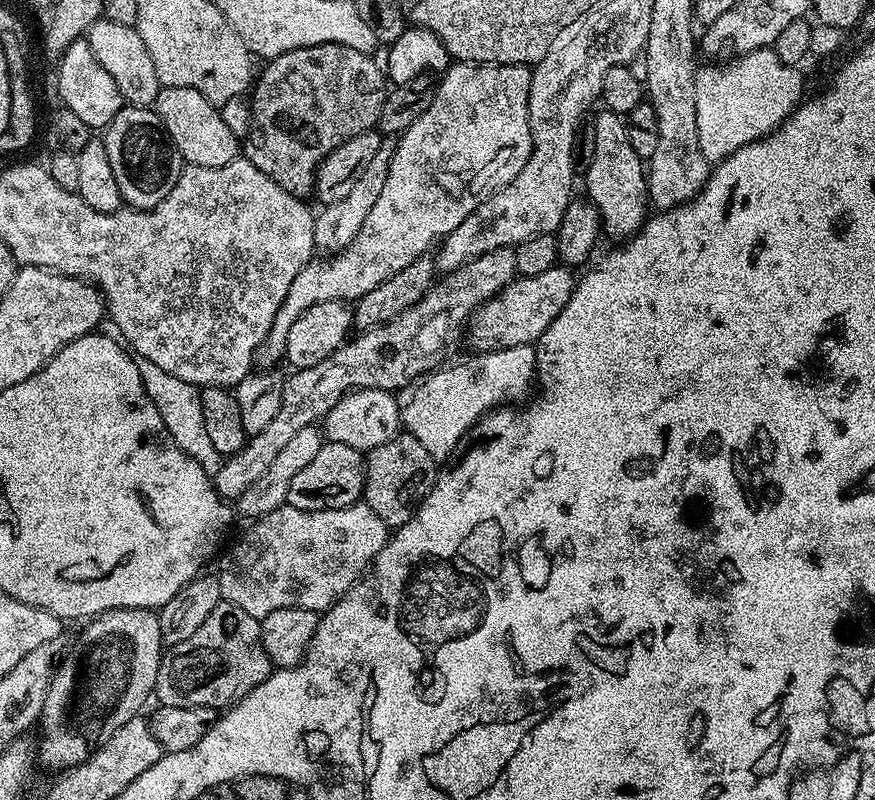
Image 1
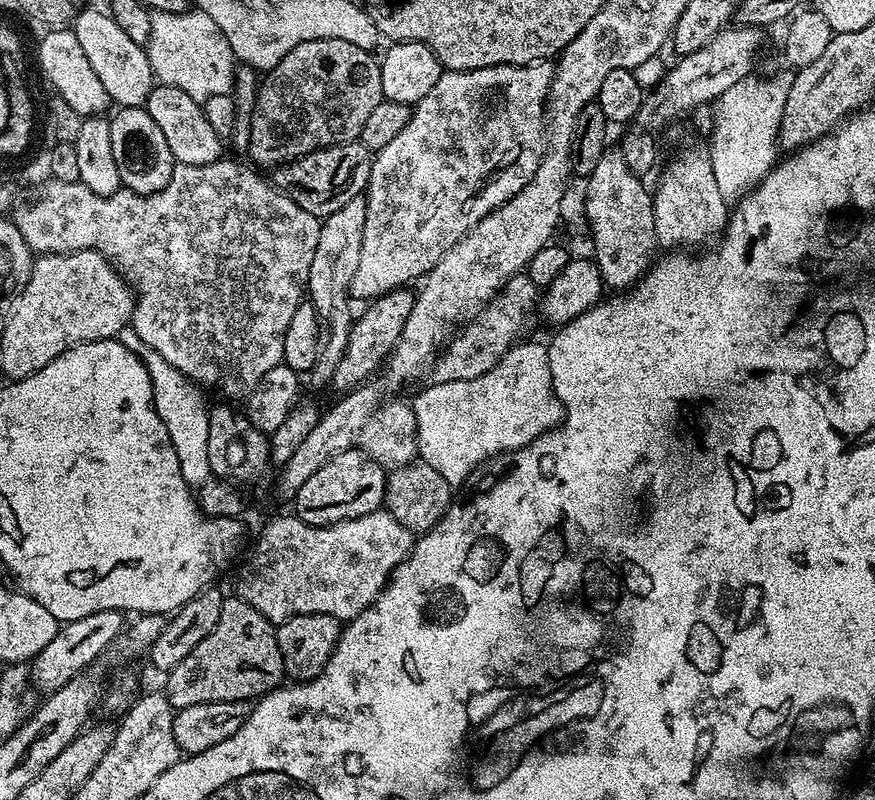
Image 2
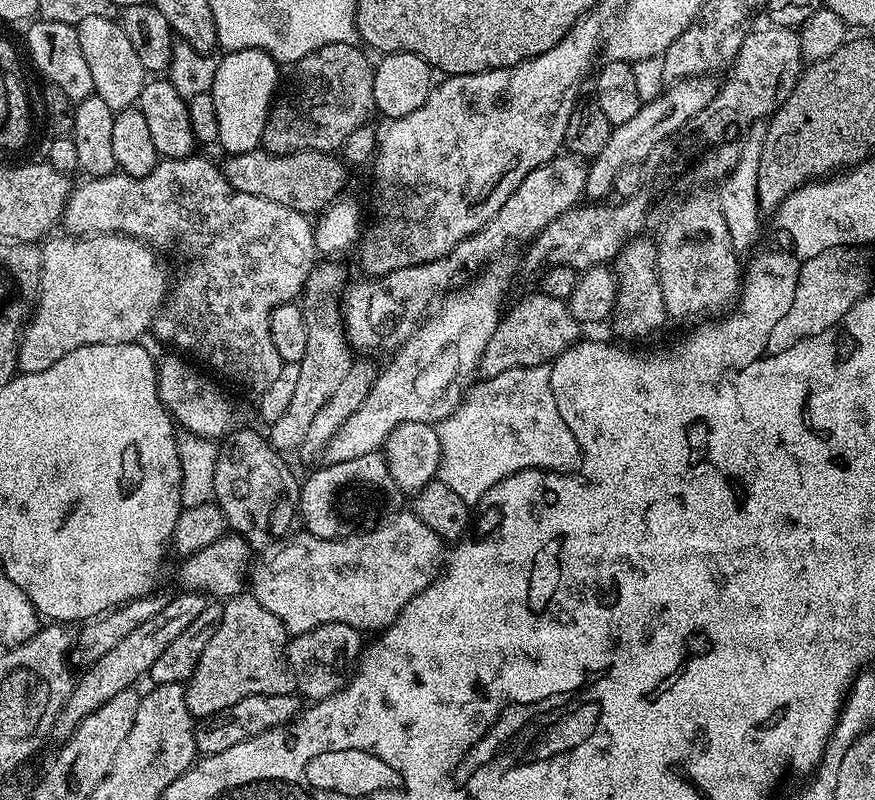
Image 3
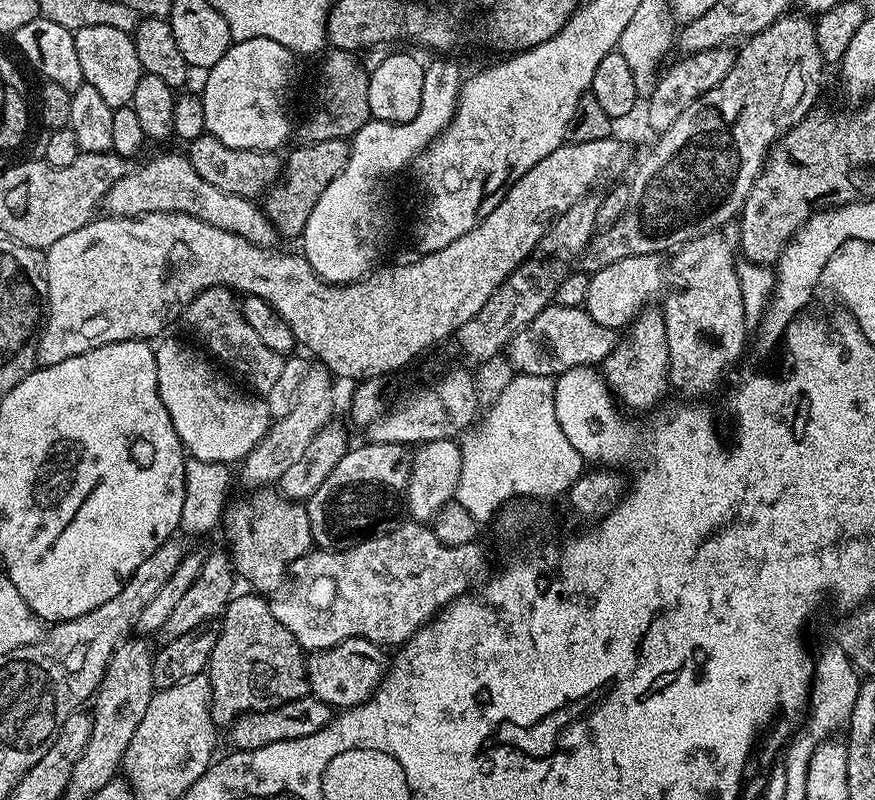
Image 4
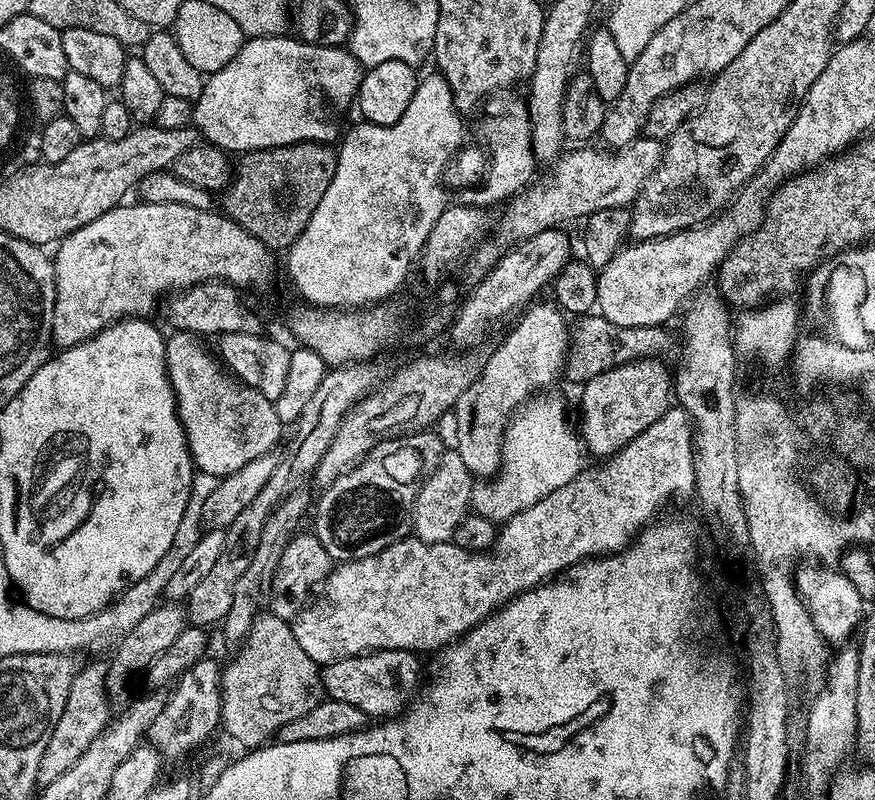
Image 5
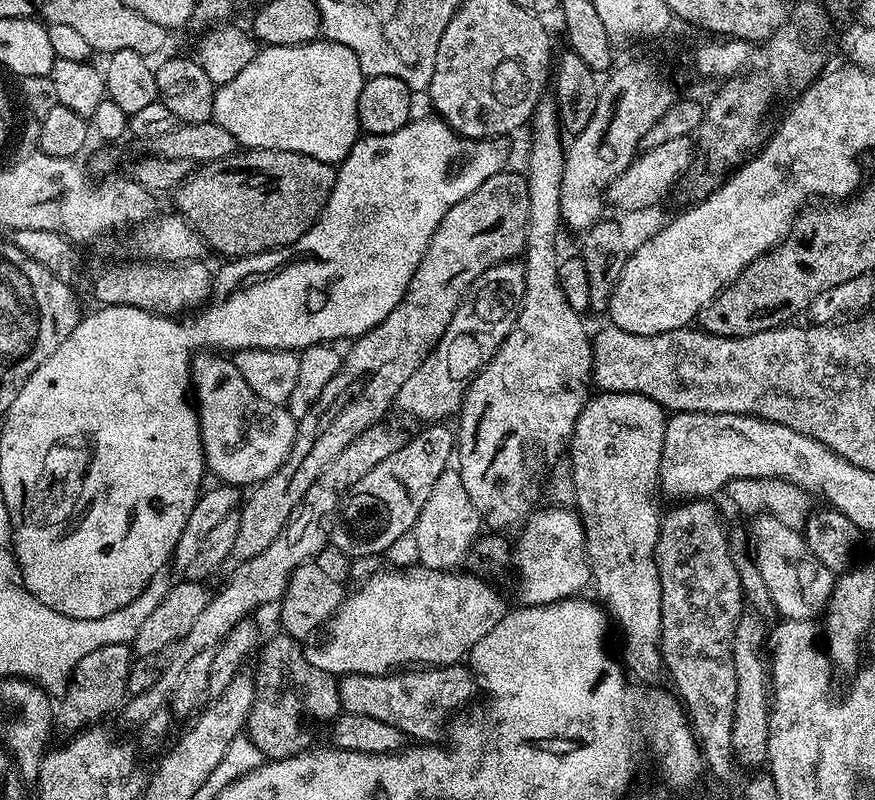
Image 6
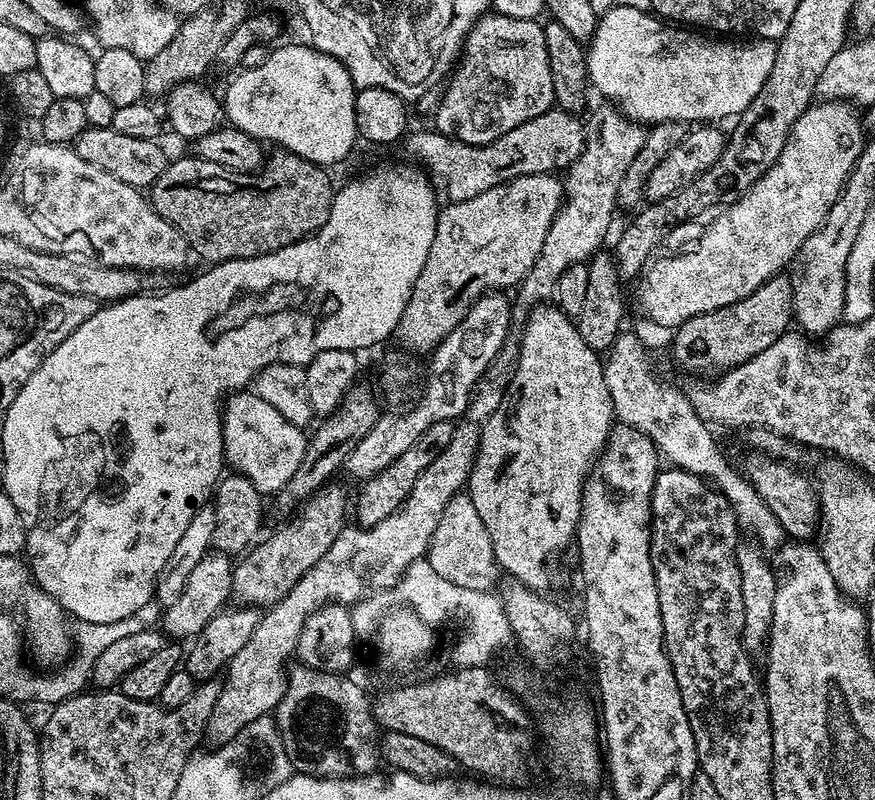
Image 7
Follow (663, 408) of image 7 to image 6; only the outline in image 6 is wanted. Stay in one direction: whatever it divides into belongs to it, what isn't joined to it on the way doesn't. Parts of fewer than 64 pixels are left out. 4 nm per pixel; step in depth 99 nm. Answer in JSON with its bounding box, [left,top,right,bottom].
[750,514,837,620]

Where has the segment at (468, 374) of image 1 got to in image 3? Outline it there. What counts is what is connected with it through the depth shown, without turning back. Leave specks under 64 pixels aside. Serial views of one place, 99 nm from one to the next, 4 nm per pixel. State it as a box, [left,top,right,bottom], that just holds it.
[436,364,580,505]

